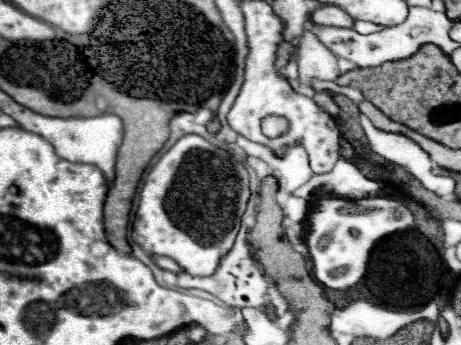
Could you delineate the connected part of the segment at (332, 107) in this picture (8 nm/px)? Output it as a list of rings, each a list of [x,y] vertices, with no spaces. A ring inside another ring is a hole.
[[[317,92],[317,94],[313,96],[313,100],[315,100],[325,112],[329,112],[333,118],[337,118],[337,104],[333,102],[333,98],[331,98],[329,94],[325,94],[325,92]]]

